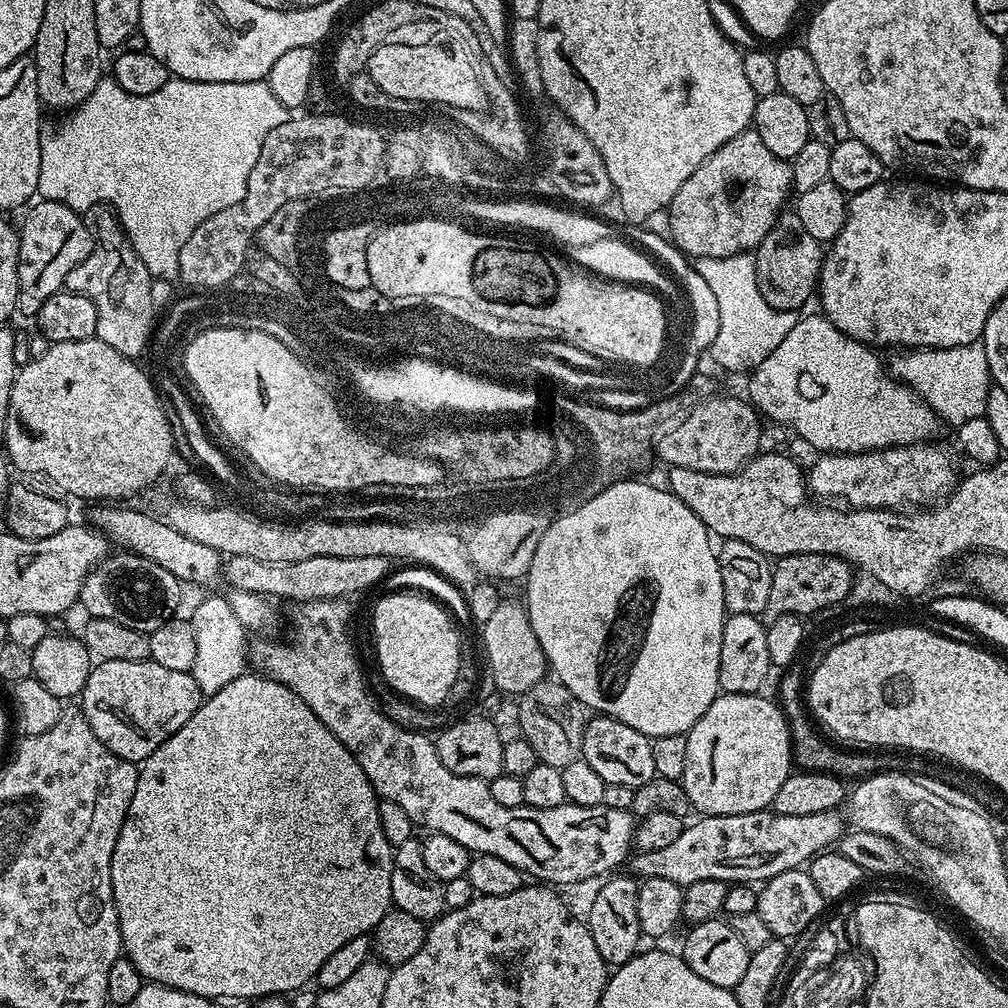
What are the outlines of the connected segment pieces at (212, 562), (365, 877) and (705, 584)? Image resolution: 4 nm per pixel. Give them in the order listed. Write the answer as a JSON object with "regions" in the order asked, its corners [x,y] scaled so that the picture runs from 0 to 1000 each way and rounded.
{"regions":[[[[95,502],[91,508],[90,523],[103,529],[108,537],[121,540],[126,547],[145,554],[149,558],[157,558],[161,565],[169,565],[180,580],[210,579],[220,571],[220,549],[212,546],[212,542],[200,542],[200,538],[192,538],[192,534],[185,534],[173,526],[161,514],[149,512],[127,502]]],[[[253,670],[236,671],[220,685],[205,691],[188,712],[188,716],[185,716],[185,720],[181,720],[181,724],[177,724],[169,732],[165,732],[165,736],[161,736],[161,740],[157,740],[157,744],[153,744],[153,748],[149,748],[138,759],[133,780],[133,792],[129,792],[129,804],[121,815],[117,835],[113,835],[113,851],[109,855],[109,871],[113,883],[113,895],[117,903],[122,947],[134,958],[137,966],[144,973],[169,978],[173,982],[181,982],[185,986],[196,986],[211,994],[217,993],[217,988],[223,988],[226,992],[248,992],[250,994],[261,988],[276,988],[296,983],[301,976],[308,975],[316,966],[317,959],[332,944],[339,943],[348,933],[353,933],[356,929],[363,928],[364,925],[366,928],[390,900],[389,888],[387,887],[387,863],[389,862],[391,842],[387,835],[383,835],[383,827],[379,823],[379,812],[375,812],[377,794],[367,772],[363,772],[363,768],[359,764],[359,760],[355,760],[351,748],[347,748],[347,744],[343,744],[343,740],[339,740],[339,736],[335,736],[335,732],[331,732],[331,728],[327,728],[327,724],[323,724],[323,720],[319,720],[319,716],[315,716],[315,708],[312,708],[312,704],[308,704],[308,700],[304,700],[304,696],[300,696],[300,692],[296,692],[296,688],[292,688],[292,685],[280,681],[280,677],[272,677],[267,671]]],[[[617,475],[605,481],[567,509],[547,517],[544,524],[537,529],[537,536],[530,546],[528,560],[522,570],[524,612],[551,674],[560,679],[562,685],[565,685],[565,688],[569,688],[569,692],[573,692],[580,703],[596,710],[607,710],[613,716],[621,716],[621,720],[629,720],[629,724],[644,732],[674,726],[681,728],[690,719],[692,712],[700,708],[711,690],[715,689],[712,653],[716,653],[716,621],[720,608],[714,554],[708,540],[706,544],[708,536],[702,523],[694,517],[692,510],[688,510],[688,506],[685,506],[685,502],[678,500],[662,483],[650,484],[647,480],[638,480],[629,475]]]]}

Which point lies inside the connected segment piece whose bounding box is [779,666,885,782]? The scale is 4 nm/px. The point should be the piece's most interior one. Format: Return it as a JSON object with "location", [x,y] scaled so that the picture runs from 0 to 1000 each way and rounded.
{"location":[804,747]}

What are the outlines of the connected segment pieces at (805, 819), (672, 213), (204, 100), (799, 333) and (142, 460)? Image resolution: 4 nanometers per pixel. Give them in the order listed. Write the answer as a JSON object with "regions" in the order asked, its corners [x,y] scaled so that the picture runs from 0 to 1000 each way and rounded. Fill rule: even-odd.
{"regions":[[[[759,804],[727,810],[694,810],[691,814],[679,819],[673,831],[657,843],[632,844],[622,854],[622,868],[665,871],[665,875],[676,879],[705,873],[723,879],[749,878],[780,863],[798,861],[809,849],[822,844],[839,824],[838,811],[832,805],[785,809]]],[[[743,125],[736,133],[724,137],[724,141],[712,145],[712,149],[708,149],[708,153],[704,153],[704,157],[700,157],[700,161],[696,161],[696,165],[692,165],[692,169],[688,169],[681,181],[677,181],[673,192],[669,192],[661,207],[662,233],[681,255],[690,258],[745,251],[772,221],[780,206],[778,197],[786,189],[785,162],[767,153],[756,142],[756,137],[752,137],[749,126]]],[[[101,77],[93,93],[61,118],[60,131],[45,130],[41,134],[42,165],[36,189],[43,197],[61,199],[80,212],[90,211],[94,202],[107,203],[148,272],[156,279],[171,280],[179,272],[177,254],[185,236],[216,208],[240,200],[264,133],[286,118],[287,107],[272,97],[272,89],[262,79],[192,81],[168,77],[161,89],[134,95],[125,93],[115,79]]],[[[811,312],[811,313],[795,313],[790,318],[788,327],[784,327],[784,331],[780,331],[780,335],[776,335],[776,339],[772,339],[772,343],[768,343],[768,347],[760,355],[756,355],[756,359],[752,364],[747,365],[742,377],[741,396],[748,402],[750,408],[759,413],[762,412],[763,418],[769,419],[771,422],[777,423],[791,433],[795,433],[809,442],[814,450],[828,450],[831,448],[872,448],[875,444],[890,444],[896,440],[916,440],[924,438],[925,433],[932,425],[935,425],[935,418],[929,412],[929,408],[925,406],[925,402],[921,401],[910,389],[906,389],[900,381],[894,379],[890,374],[879,368],[879,361],[872,357],[870,350],[866,348],[862,342],[851,339],[847,335],[843,335],[839,331],[835,331],[835,327],[831,327],[821,318],[820,313]]],[[[78,337],[77,339],[62,339],[61,341],[49,340],[46,351],[29,356],[29,361],[19,366],[14,379],[14,391],[10,391],[10,407],[8,408],[8,418],[2,423],[4,429],[3,443],[8,449],[8,455],[13,465],[21,464],[24,468],[37,468],[40,472],[45,472],[52,480],[57,480],[61,484],[61,489],[68,488],[71,492],[76,492],[79,496],[95,496],[91,498],[123,498],[126,492],[131,492],[134,488],[139,488],[142,484],[147,484],[163,467],[167,464],[167,459],[171,456],[171,423],[172,418],[168,410],[160,404],[156,404],[151,386],[144,376],[147,371],[144,366],[138,365],[136,358],[130,353],[117,351],[113,343],[105,343],[105,339],[96,337]]]]}

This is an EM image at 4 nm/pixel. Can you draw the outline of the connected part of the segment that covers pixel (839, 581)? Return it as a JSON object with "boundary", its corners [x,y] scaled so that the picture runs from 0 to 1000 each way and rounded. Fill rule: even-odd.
{"boundary":[[[788,550],[773,553],[766,565],[764,597],[760,597],[757,614],[764,617],[768,613],[776,613],[776,609],[802,613],[805,607],[813,607],[816,603],[824,604],[827,599],[835,597],[837,587],[847,587],[845,567],[847,568],[846,561],[834,552]]]}

